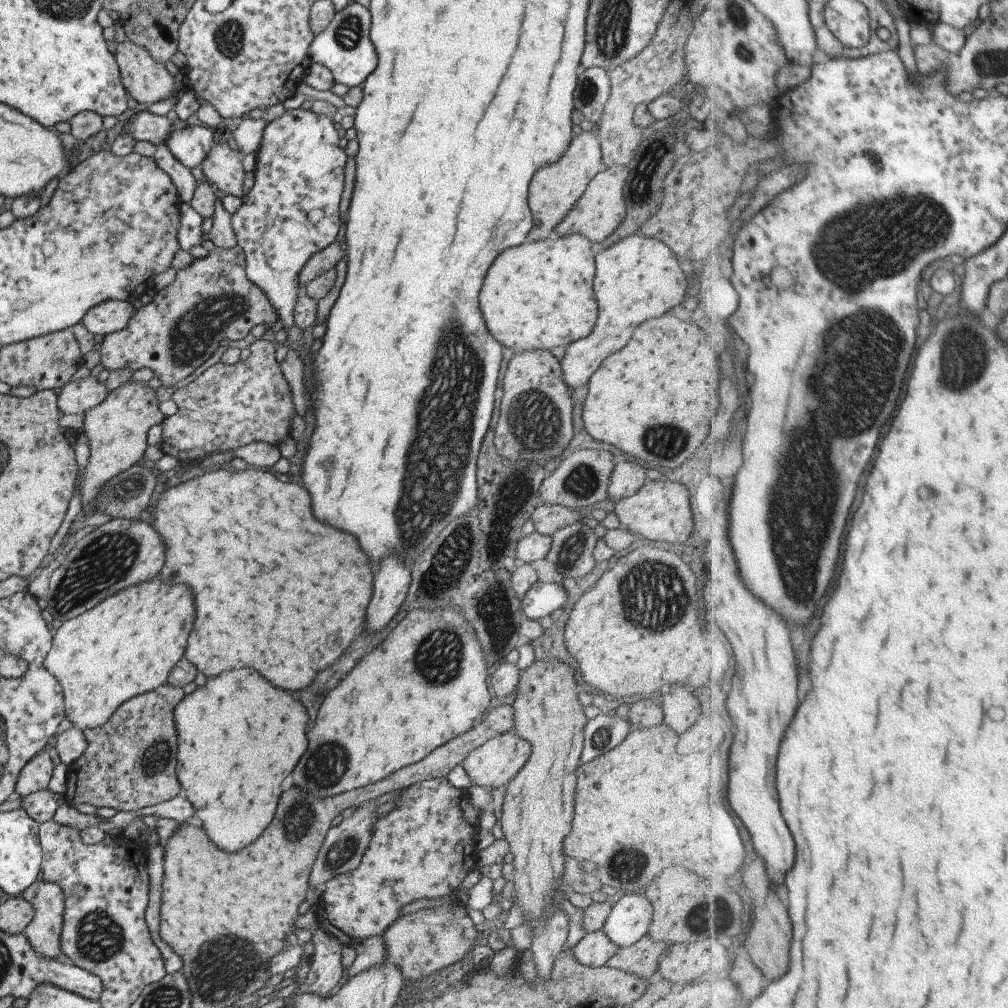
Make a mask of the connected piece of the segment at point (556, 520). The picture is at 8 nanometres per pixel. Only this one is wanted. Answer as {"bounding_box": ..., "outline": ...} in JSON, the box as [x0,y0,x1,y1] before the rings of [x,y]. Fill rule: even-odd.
{"bounding_box":[531,505,586,536],"outline":[[[541,505],[535,508],[531,520],[533,520],[535,531],[551,536],[555,530],[567,524],[579,523],[584,514],[586,514],[585,511],[578,509],[561,508],[561,506],[547,508]]]}

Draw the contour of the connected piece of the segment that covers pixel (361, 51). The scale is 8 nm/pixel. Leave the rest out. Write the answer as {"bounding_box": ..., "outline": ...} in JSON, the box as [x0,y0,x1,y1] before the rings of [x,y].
{"bounding_box":[307,2,375,87],"outline":[[[352,2],[341,11],[336,12],[326,27],[313,37],[309,43],[307,56],[309,63],[323,64],[331,72],[335,83],[348,87],[359,86],[365,76],[375,68],[375,50],[369,42],[369,12],[367,8]]]}

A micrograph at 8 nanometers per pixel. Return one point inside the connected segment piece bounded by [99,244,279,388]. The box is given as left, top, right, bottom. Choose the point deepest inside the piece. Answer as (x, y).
(212, 300)

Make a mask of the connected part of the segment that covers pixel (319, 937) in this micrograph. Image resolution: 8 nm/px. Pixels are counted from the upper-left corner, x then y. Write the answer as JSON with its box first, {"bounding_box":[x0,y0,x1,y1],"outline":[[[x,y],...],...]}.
{"bounding_box":[291,927,345,999],"outline":[[[320,927],[311,931],[310,942],[313,944],[313,952],[310,955],[308,972],[303,984],[291,995],[311,993],[322,999],[335,992],[343,980],[345,974],[341,966],[343,944]]]}

